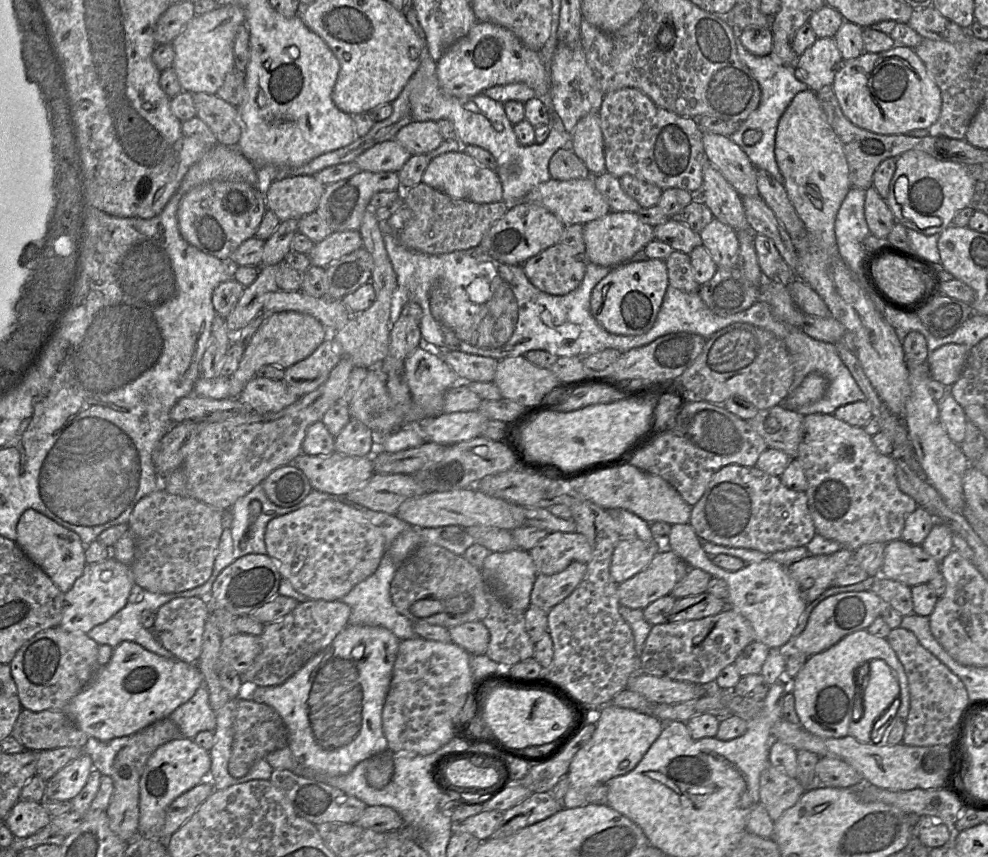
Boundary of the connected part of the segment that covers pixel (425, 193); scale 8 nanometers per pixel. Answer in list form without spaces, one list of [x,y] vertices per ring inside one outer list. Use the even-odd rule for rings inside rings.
[[[423,182],[402,190],[404,205],[412,211],[407,225],[397,232],[398,241],[405,248],[424,254],[445,254],[480,245],[491,226],[504,216],[509,204],[503,200],[493,203],[475,203],[455,199]]]

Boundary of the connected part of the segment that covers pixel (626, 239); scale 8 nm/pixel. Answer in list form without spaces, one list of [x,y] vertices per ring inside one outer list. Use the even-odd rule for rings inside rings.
[[[612,212],[583,225],[587,261],[599,266],[613,268],[628,261],[652,240],[652,226],[644,223],[636,213]]]

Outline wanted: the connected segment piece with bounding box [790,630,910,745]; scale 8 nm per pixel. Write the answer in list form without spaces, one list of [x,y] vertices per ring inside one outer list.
[[[860,630],[849,634],[829,649],[808,657],[801,670],[790,682],[790,691],[793,693],[795,698],[795,711],[799,716],[800,725],[810,733],[824,738],[841,738],[849,736],[849,723],[852,720],[856,695],[856,670],[872,659],[884,660],[894,671],[899,682],[900,695],[899,708],[895,718],[885,730],[881,738],[879,736],[875,737],[874,729],[872,729],[871,741],[877,745],[896,745],[902,743],[910,708],[909,687],[905,669],[886,638],[874,636],[867,630]]]

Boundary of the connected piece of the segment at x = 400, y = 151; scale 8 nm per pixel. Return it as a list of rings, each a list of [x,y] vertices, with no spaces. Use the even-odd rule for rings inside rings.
[[[393,139],[367,149],[353,162],[362,171],[398,173],[411,156],[407,149]]]

